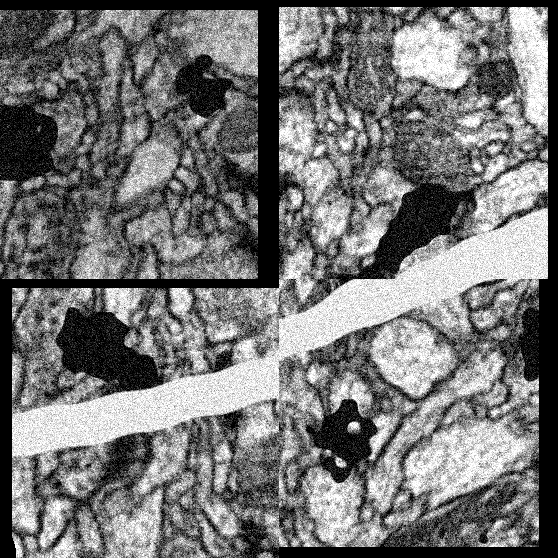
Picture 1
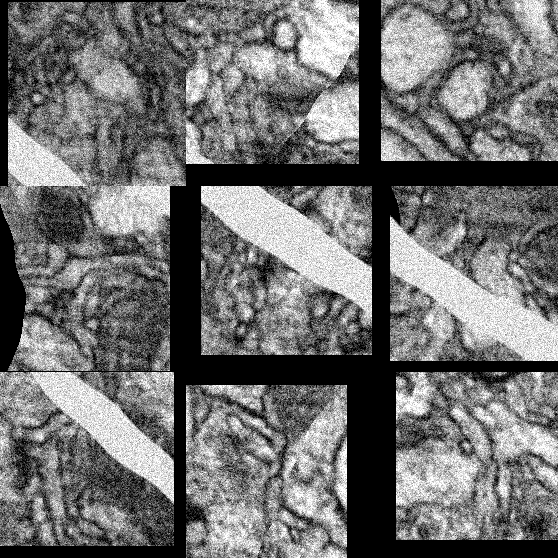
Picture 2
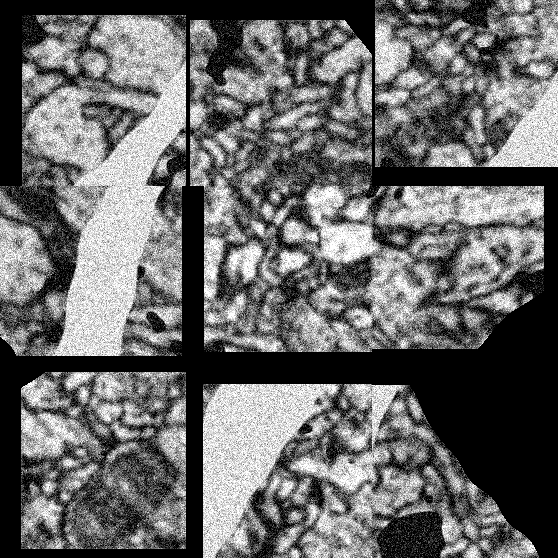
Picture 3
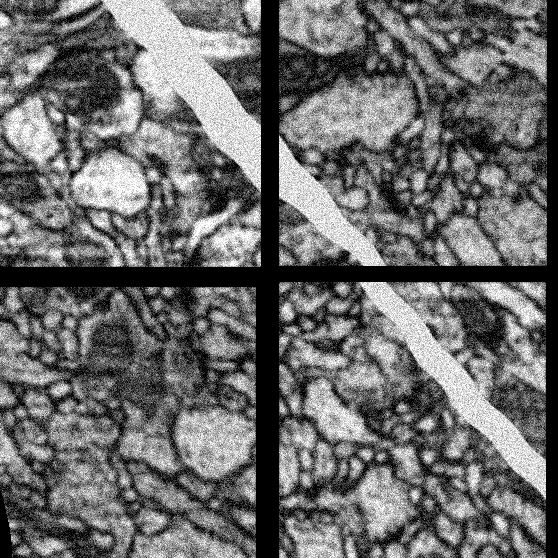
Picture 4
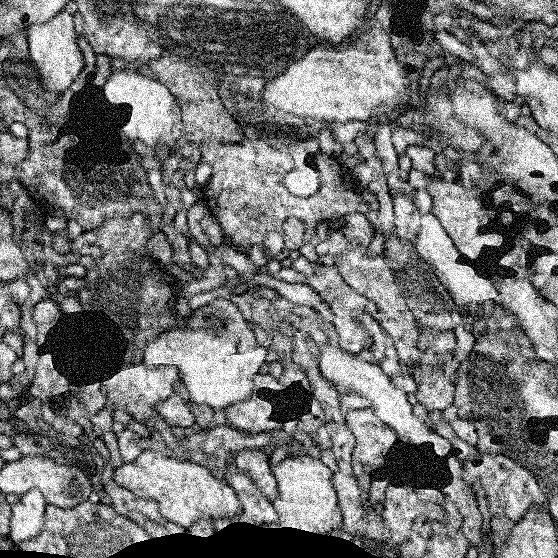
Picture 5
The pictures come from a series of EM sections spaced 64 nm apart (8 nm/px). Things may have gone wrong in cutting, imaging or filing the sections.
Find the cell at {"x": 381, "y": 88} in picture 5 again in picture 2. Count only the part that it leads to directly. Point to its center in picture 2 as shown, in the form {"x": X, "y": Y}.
{"x": 434, "y": 473}

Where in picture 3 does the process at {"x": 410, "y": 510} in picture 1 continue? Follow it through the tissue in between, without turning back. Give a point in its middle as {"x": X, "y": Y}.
{"x": 412, "y": 452}

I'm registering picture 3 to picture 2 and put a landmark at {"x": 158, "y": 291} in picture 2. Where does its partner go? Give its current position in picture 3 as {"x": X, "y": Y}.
{"x": 448, "y": 13}

